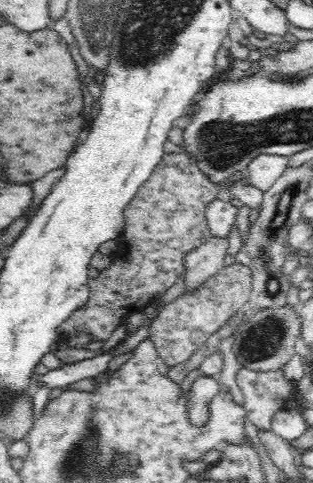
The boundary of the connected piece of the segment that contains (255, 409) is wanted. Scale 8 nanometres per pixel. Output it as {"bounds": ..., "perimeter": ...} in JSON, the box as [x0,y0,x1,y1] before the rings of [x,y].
{"bounds":[235,368,296,430],"perimeter":[[[241,368],[235,381],[243,395],[246,423],[252,423],[255,429],[271,430],[273,413],[295,400],[296,384],[286,378],[282,368],[269,371]]]}

